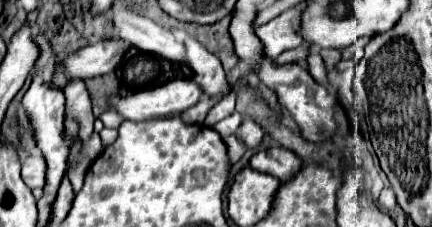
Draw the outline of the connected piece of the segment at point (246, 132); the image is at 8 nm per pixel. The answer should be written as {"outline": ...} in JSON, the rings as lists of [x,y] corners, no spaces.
{"outline":[[[244,120],[242,126],[238,128],[238,136],[246,142],[248,148],[254,148],[254,146],[258,146],[262,142],[264,130],[254,120]]]}

